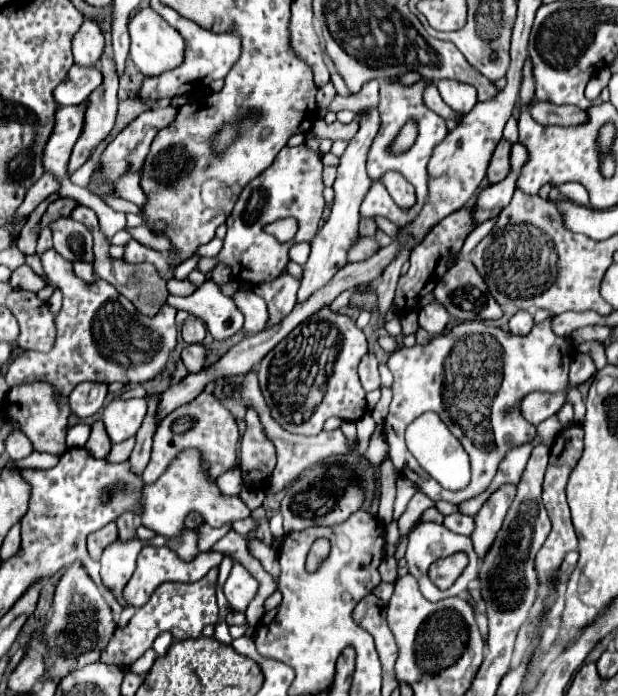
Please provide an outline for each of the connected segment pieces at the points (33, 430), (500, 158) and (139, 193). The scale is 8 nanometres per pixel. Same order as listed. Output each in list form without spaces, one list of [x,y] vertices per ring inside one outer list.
[[[30,383],[30,385],[18,385],[10,389],[6,401],[4,401],[4,415],[18,421],[22,433],[34,443],[34,451],[46,451],[46,453],[64,453],[66,451],[66,429],[68,429],[68,415],[70,407],[68,403],[56,403],[54,389],[50,389],[48,383]]]
[[[498,143],[488,167],[488,179],[492,183],[502,181],[510,173],[510,143]]]
[[[128,173],[126,177],[122,177],[122,181],[116,187],[122,187],[122,199],[132,201],[138,207],[144,207],[146,195],[144,195],[144,191],[140,187],[140,175],[138,173],[134,173],[134,175]]]

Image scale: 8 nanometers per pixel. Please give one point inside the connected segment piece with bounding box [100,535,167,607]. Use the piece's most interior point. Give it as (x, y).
(118, 561)

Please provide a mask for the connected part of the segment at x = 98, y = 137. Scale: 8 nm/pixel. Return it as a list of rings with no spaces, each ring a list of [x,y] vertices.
[[[108,57],[100,59],[104,81],[102,85],[88,97],[90,105],[86,111],[86,123],[84,131],[74,145],[70,163],[68,163],[68,175],[72,175],[78,167],[82,167],[92,151],[108,137],[108,133],[114,127],[116,111],[118,111],[118,75],[114,69],[114,63]]]

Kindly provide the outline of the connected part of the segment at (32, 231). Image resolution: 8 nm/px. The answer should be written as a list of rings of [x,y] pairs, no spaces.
[[[56,193],[56,195],[50,195],[50,199],[44,199],[44,201],[30,213],[28,223],[24,225],[22,233],[20,233],[18,239],[16,239],[16,247],[18,247],[24,255],[34,255],[34,253],[36,253],[36,239],[38,239],[38,231],[40,231],[40,229],[36,229],[36,225],[38,225],[38,221],[40,221],[40,217],[44,215],[46,207],[48,207],[54,199],[58,199],[58,197],[60,197],[58,193]]]

